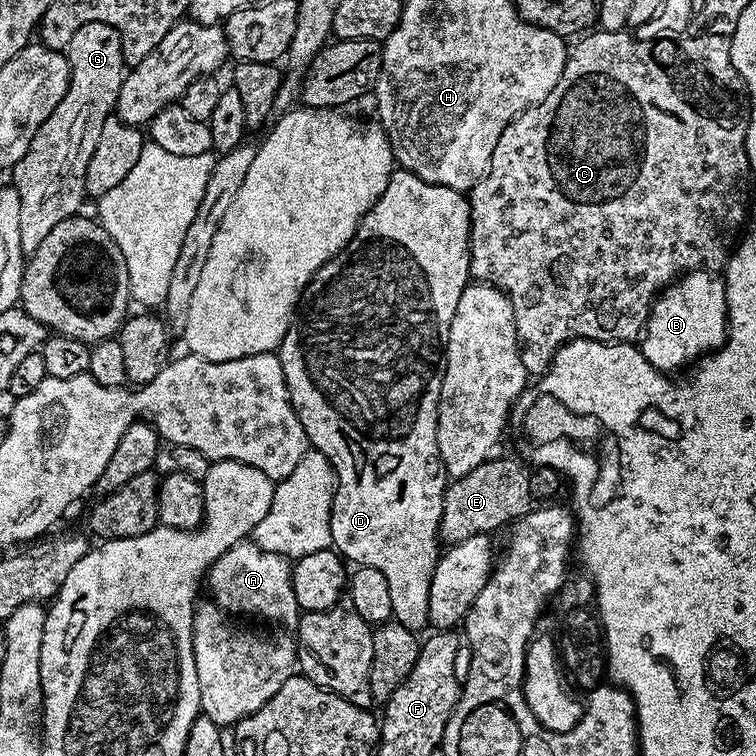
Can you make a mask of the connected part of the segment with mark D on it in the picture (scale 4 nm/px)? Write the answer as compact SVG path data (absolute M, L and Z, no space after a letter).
M403 170L393 171L386 190L382 190L378 202L374 202L374 206L360 220L360 225L352 235L350 251L347 253L348 264L340 264L339 259L329 260L312 275L311 282L304 290L302 303L278 349L282 362L282 374L286 378L290 402L298 414L298 422L302 422L302 430L306 430L309 445L315 451L321 452L332 463L332 468L336 472L337 486L335 492L332 493L332 517L330 518L332 548L345 561L353 560L353 565L373 568L382 573L382 578L386 578L386 586L390 588L392 619L413 630L420 630L420 627L425 627L427 623L430 578L436 569L436 561L442 555L439 532L446 473L444 461L440 459L438 450L436 411L444 377L444 346L448 339L450 322L454 318L454 310L458 310L458 298L462 298L462 290L470 282L469 242L470 206L465 193L446 186L427 184L425 180L417 180Z

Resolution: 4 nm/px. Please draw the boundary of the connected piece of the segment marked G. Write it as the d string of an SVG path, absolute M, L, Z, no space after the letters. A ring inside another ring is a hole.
M86 22L86 26L78 26L78 30L74 30L74 38L70 38L66 55L70 70L66 94L62 102L54 106L54 114L50 114L50 118L38 126L38 134L34 134L30 150L22 154L10 172L11 183L21 198L21 245L28 254L37 248L46 234L50 234L50 230L54 230L54 226L58 226L58 222L81 211L80 203L86 200L84 173L76 170L72 176L70 169L60 167L70 163L72 156L81 156L78 162L81 169L90 166L94 146L98 146L106 118L113 115L118 90L122 90L126 75L120 36L106 22Z

